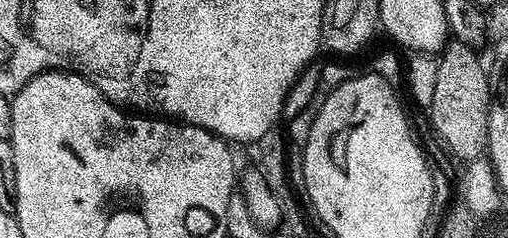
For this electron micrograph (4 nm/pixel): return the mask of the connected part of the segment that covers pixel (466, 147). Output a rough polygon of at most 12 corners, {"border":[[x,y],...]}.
{"border":[[478,50],[439,54],[431,123],[463,163],[487,151],[490,89]]}

